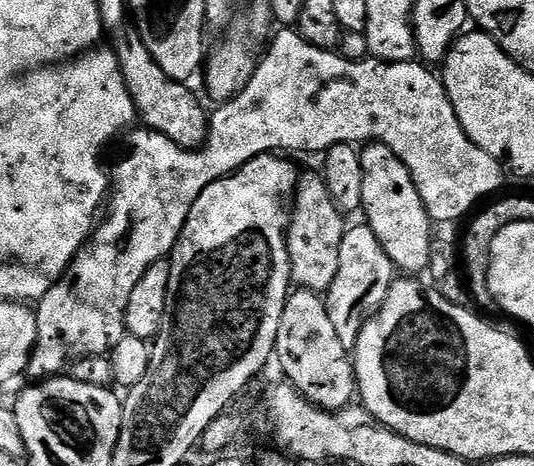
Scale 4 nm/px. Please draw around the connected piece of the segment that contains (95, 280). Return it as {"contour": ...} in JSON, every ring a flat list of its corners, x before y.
{"contour":[[285,26,280,31,272,37,267,51,257,61,257,69,251,78,251,82,247,82,247,86,238,96,233,97,232,100,224,101,218,107,221,109,209,116,209,132,205,136,205,143,200,148,180,148,175,142,171,142,171,138,167,138,158,132,152,132,151,129,144,126,134,127,128,133,128,136,130,135,129,144,133,149,130,150,129,157,117,169,112,169,111,195,107,200,107,211,104,213,104,216,106,215,105,221,103,221,103,216,100,223,94,227,93,234,89,237,89,243,81,248,77,257,69,263,68,270,57,279,55,286,51,286,51,290,47,290,47,294,43,294,41,300,36,301,37,341,33,347,27,369,27,376,30,381,40,382,56,377,58,374,64,373,69,365,75,363,79,358,112,353,116,344,127,335,125,331,127,301,131,299,131,293,135,290,136,284,139,283,139,278,143,278,143,274,147,274,147,270,151,270,151,266,155,266,155,262,166,259,172,253,180,231,183,230,183,226,187,222,187,214,191,214,191,206,195,206,195,198,199,198,199,194,203,194,203,190,207,190,207,186,211,186,211,182,222,180,224,176,239,171,244,164,251,162,257,156,268,156,280,152,285,154,293,154,289,152,318,152,318,154,324,154,329,151,331,146,339,146,340,144,352,144,354,146,364,146,370,142,382,144,393,151,395,158,399,158,399,162,403,162,403,166,407,166,407,170,415,182,415,190,419,190,419,198,423,198,423,206,427,210,430,221,437,223,438,220,441,224,447,223,448,220,457,220,460,216,466,215,465,217,468,217,482,201,494,195,492,192,501,184,503,166,498,160,491,158,491,154,487,154,487,150,479,150,479,146,475,146,475,142,471,142,471,138,463,130,463,126,455,114,455,106,451,106,451,98,447,98,445,86,436,71,430,70,424,63,414,61,401,61,392,64,372,58,349,60,336,51,311,46,311,42,303,39,301,33,292,27]]}

